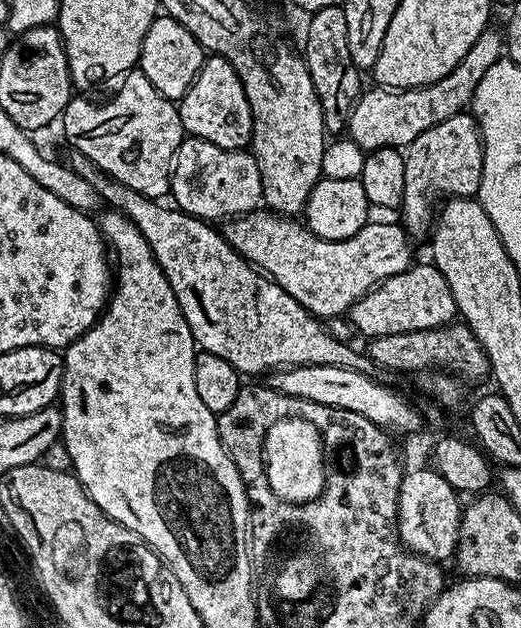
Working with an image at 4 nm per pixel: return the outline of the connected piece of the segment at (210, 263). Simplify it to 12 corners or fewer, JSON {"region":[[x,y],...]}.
{"region":[[65,163],[141,230],[196,345],[245,376],[366,353],[214,225]]}

